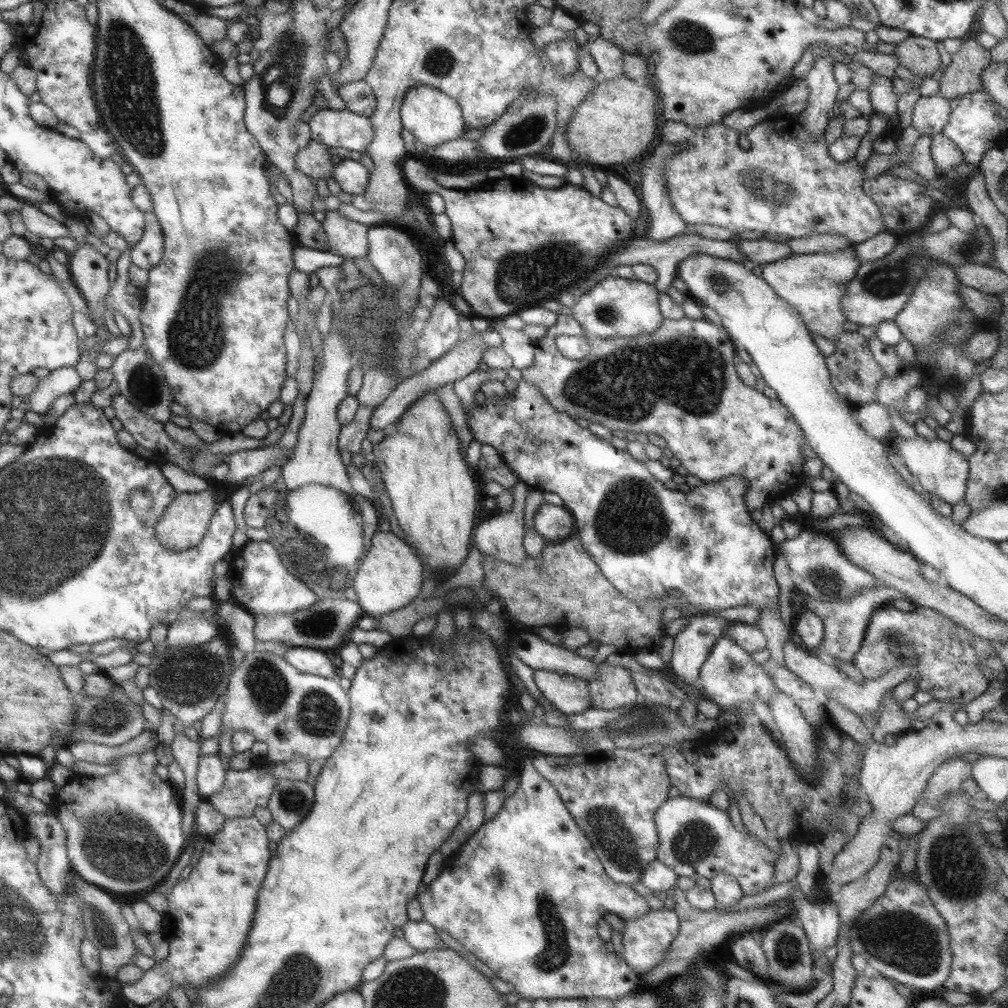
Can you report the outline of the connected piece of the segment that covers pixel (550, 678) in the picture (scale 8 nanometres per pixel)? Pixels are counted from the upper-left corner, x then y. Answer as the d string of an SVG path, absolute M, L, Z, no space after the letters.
M533 669L533 681L539 692L564 715L589 709L587 680L567 673Z

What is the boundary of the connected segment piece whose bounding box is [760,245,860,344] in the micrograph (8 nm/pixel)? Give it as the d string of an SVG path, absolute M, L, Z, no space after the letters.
M853 245L847 247L834 252L792 254L788 258L764 264L760 274L777 296L800 314L809 332L819 334L833 344L845 331L842 324L847 320L841 312L841 295L845 291L847 281L854 277L854 272L860 265L854 256Z

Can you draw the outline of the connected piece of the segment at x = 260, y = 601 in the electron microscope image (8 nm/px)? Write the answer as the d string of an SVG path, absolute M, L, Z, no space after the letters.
M247 541L228 557L227 575L231 581L230 596L253 616L287 614L318 602L321 595L311 591L295 578L281 562L279 554L268 541Z

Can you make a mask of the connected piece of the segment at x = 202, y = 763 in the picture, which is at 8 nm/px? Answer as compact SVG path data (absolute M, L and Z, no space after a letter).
M216 754L200 756L196 770L197 792L203 798L209 798L221 790L225 782L226 769L221 764L221 759Z

